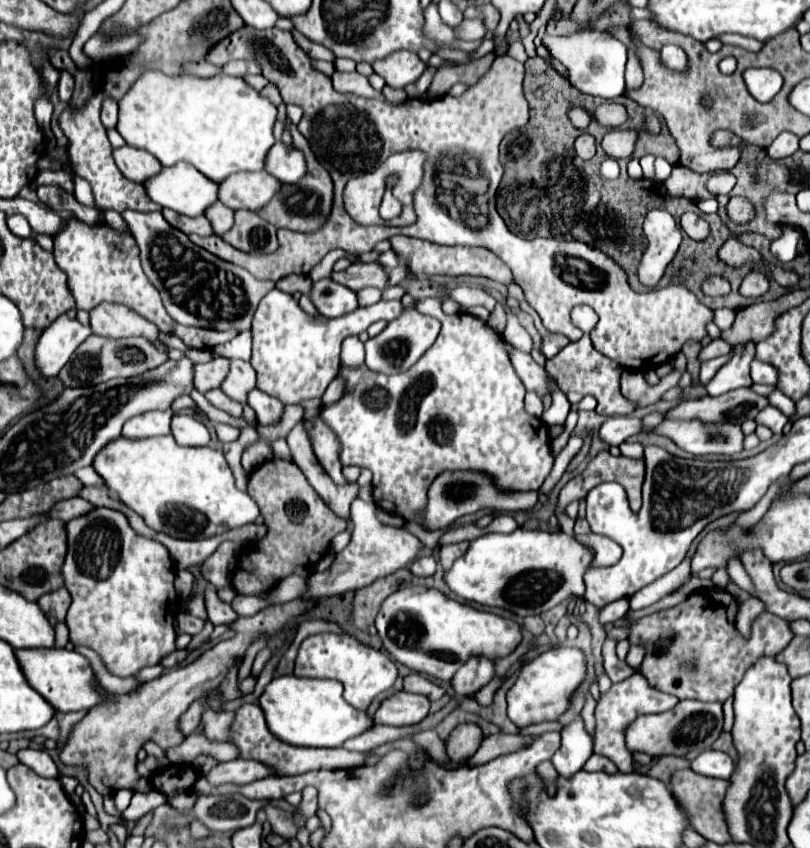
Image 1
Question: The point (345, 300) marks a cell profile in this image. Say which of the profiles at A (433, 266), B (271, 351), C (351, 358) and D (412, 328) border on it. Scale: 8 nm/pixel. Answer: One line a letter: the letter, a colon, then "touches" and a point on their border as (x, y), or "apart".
A: apart
B: touches (337, 317)
C: apart
D: apart

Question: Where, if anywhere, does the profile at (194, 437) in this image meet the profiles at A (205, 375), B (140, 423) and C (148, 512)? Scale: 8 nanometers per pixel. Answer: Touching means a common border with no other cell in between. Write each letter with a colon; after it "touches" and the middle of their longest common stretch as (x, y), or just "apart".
A: apart
B: touches (170, 424)
C: touches (188, 446)

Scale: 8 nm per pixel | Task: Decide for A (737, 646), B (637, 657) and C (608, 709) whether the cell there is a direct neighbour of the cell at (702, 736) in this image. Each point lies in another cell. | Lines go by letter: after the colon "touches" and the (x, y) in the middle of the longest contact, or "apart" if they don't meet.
A: touches (701, 700)
B: apart
C: touches (641, 715)

